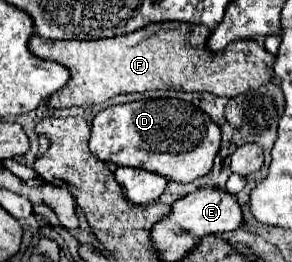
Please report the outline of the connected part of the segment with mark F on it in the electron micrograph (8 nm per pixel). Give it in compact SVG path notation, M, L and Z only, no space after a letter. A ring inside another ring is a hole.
M167 21L167 23L151 23L135 33L127 33L123 37L99 39L99 41L51 41L33 35L29 41L29 49L33 55L41 59L51 59L65 65L71 71L71 81L51 95L49 107L87 107L105 103L119 93L143 93L151 89L175 89L175 91L207 91L219 97L235 97L249 89L257 89L271 81L275 57L265 51L265 47L257 45L255 39L237 39L227 45L225 51L213 53L207 47L211 29L203 25Z

